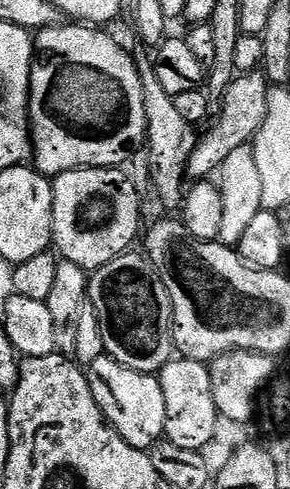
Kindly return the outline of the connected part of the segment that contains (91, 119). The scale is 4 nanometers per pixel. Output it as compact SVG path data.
M65 22L54 28L44 28L42 31L35 33L34 36L34 48L35 56L32 62L32 73L30 74L30 94L28 95L28 118L30 121L30 127L32 129L32 150L34 153L34 167L36 171L41 172L43 176L49 178L55 178L63 174L63 172L69 172L75 168L120 168L123 166L132 155L134 155L140 149L145 147L148 138L148 127L146 126L146 106L142 102L142 78L138 78L138 70L136 69L136 61L120 44L115 44L110 37L107 36L107 31L97 30L92 26L81 26L76 22Z

